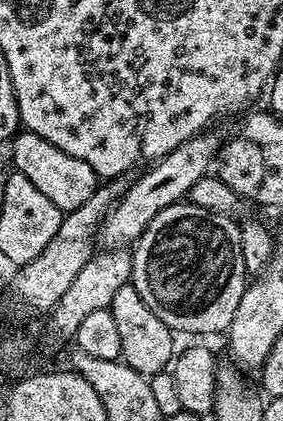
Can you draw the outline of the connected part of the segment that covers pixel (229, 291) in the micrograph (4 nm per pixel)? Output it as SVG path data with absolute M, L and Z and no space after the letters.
M183 201L181 203L173 203L168 209L164 209L160 213L156 213L156 217L152 217L152 221L144 229L142 236L137 239L132 247L132 258L130 260L130 278L132 285L136 289L136 293L140 293L140 297L144 297L144 305L148 305L148 309L152 309L152 313L156 313L156 317L160 317L160 321L164 321L164 325L168 325L171 331L181 333L187 331L190 335L214 335L217 331L225 332L236 313L236 305L240 305L240 297L244 297L248 286L248 276L246 266L244 265L244 253L240 245L241 226L228 215L220 213L212 213L208 209L200 209L195 203Z

